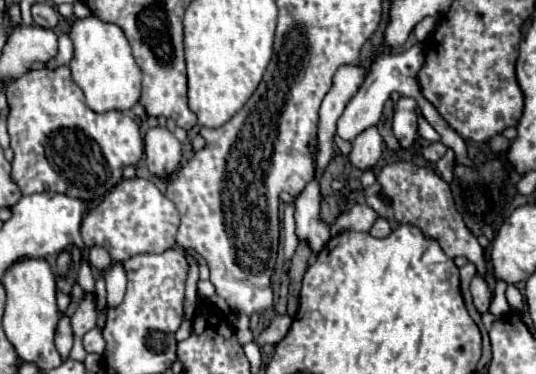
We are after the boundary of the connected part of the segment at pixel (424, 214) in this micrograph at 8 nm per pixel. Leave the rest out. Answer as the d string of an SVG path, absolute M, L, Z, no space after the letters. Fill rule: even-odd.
M411 162L389 164L377 174L375 184L363 190L363 194L365 194L365 204L373 208L381 218L397 224L413 224L421 228L421 232L427 238L437 240L441 244L441 250L449 258L465 256L477 266L477 272L481 276L487 272L483 260L483 248L469 232L469 228L465 228L465 222L461 220L461 214L453 204L453 196L447 182L433 168L417 168Z

